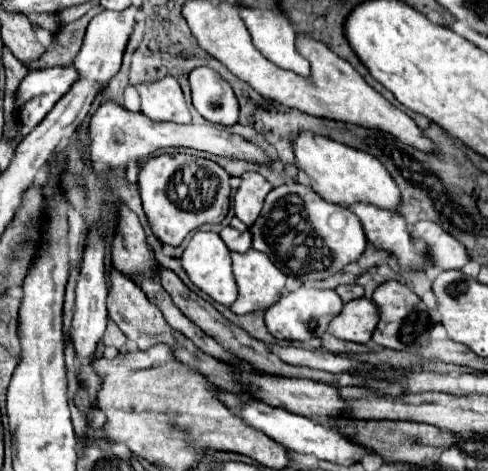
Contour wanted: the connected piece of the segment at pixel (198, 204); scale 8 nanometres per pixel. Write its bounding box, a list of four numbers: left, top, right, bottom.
[138,154,230,246]

